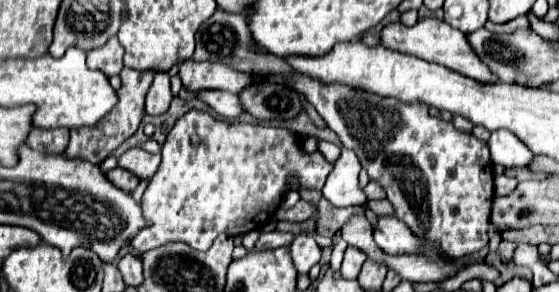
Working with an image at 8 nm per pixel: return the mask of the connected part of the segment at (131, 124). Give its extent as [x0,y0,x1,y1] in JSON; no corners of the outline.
[65,68,155,164]

